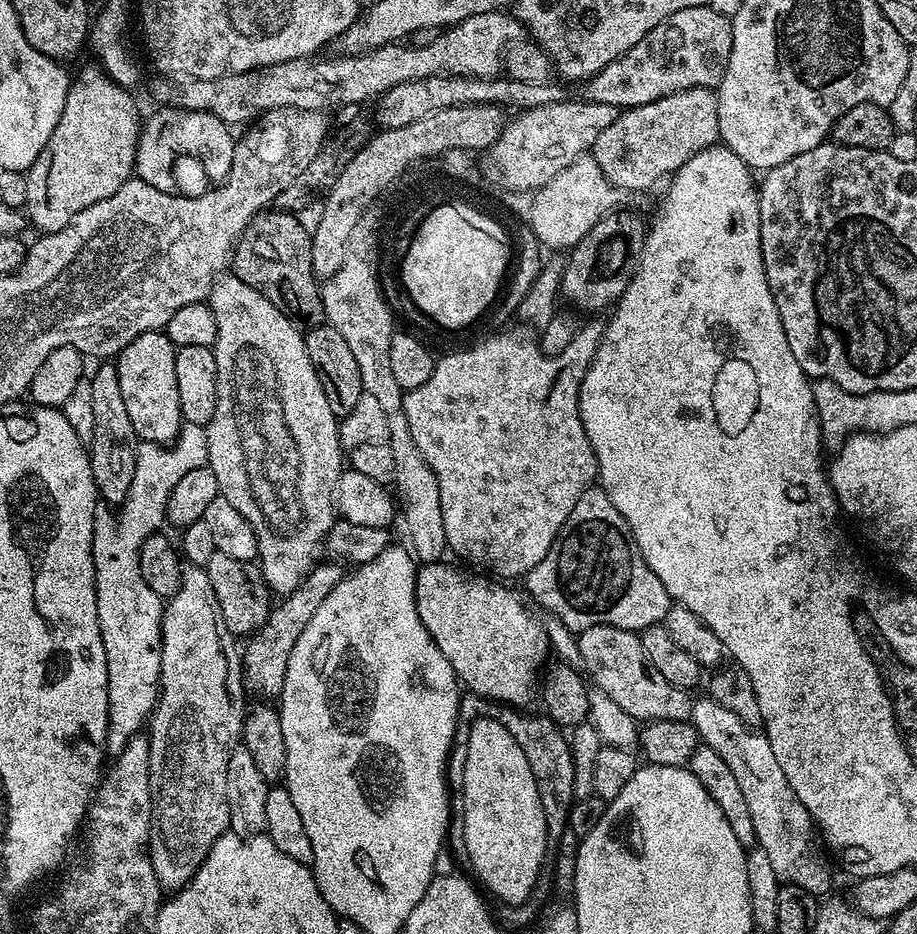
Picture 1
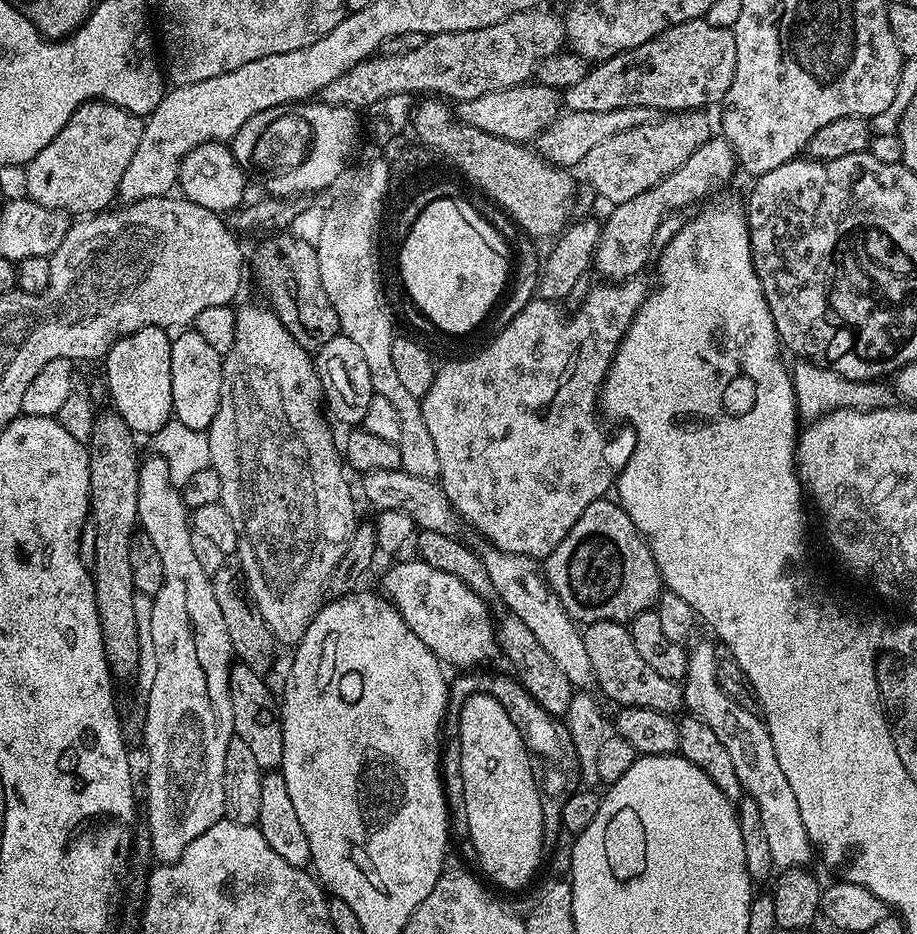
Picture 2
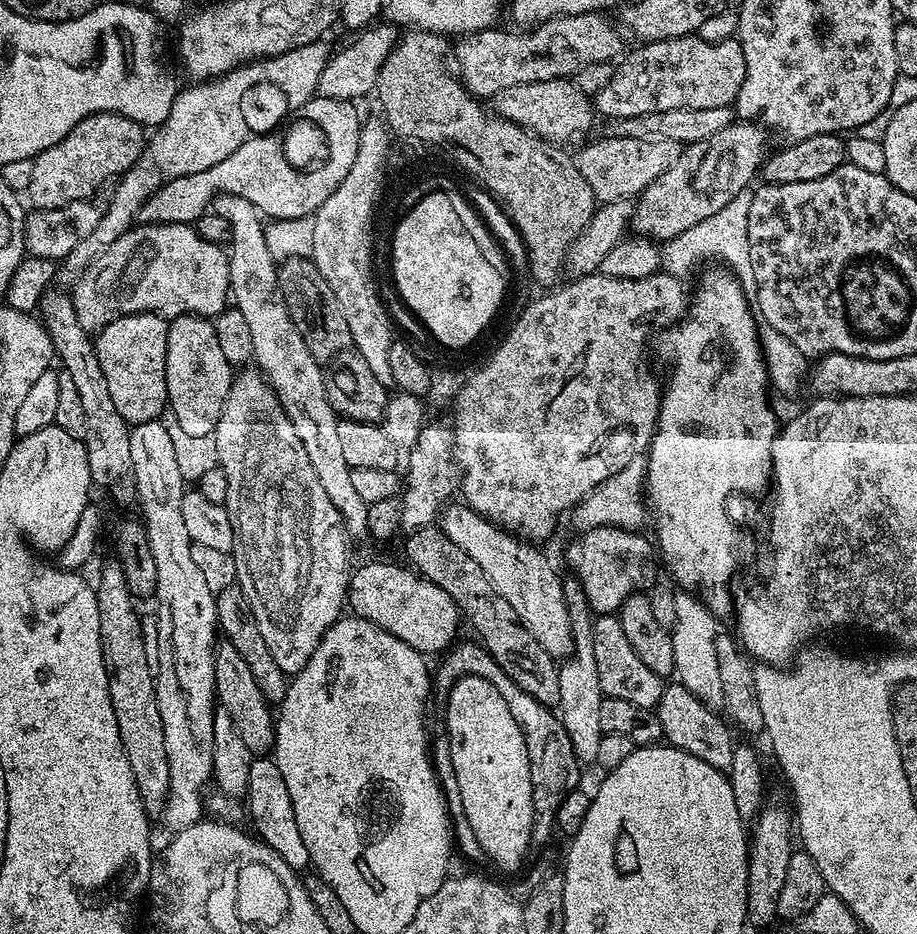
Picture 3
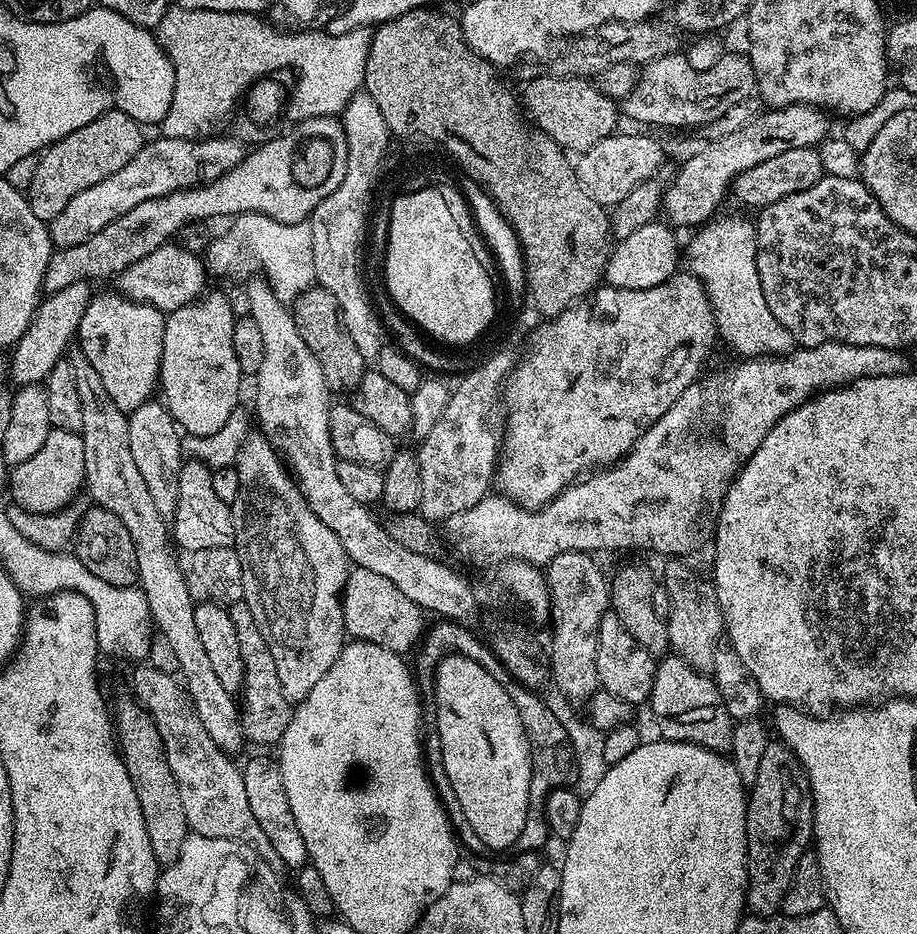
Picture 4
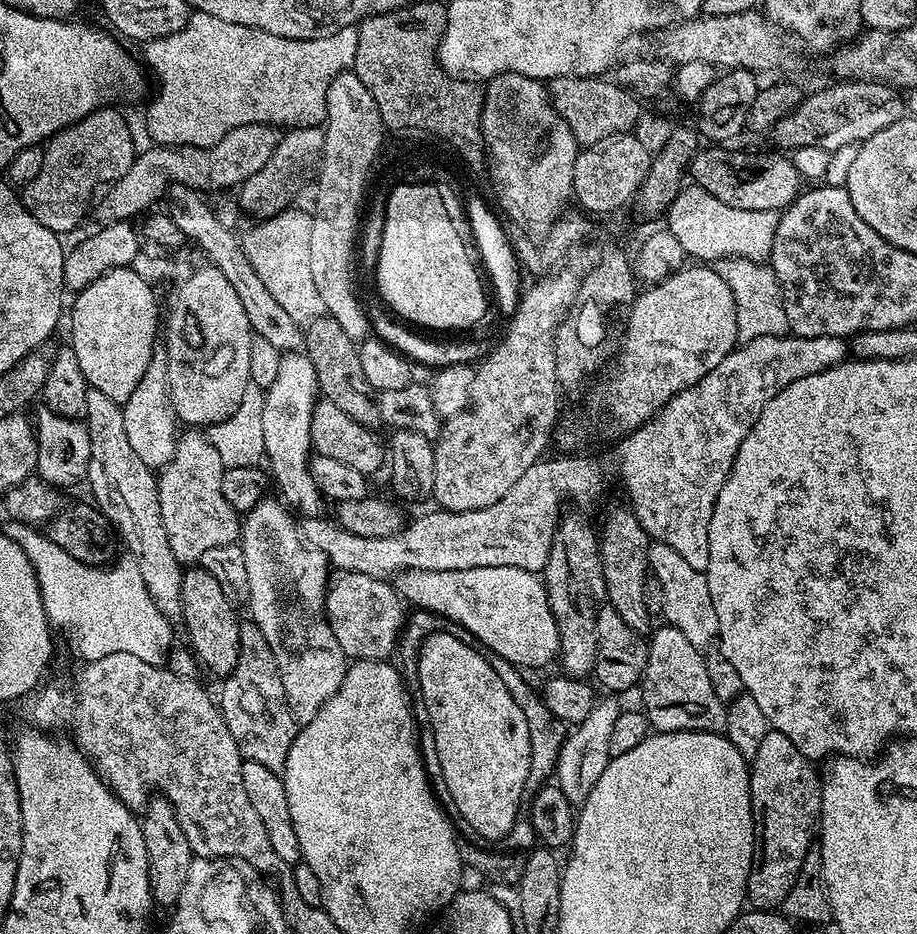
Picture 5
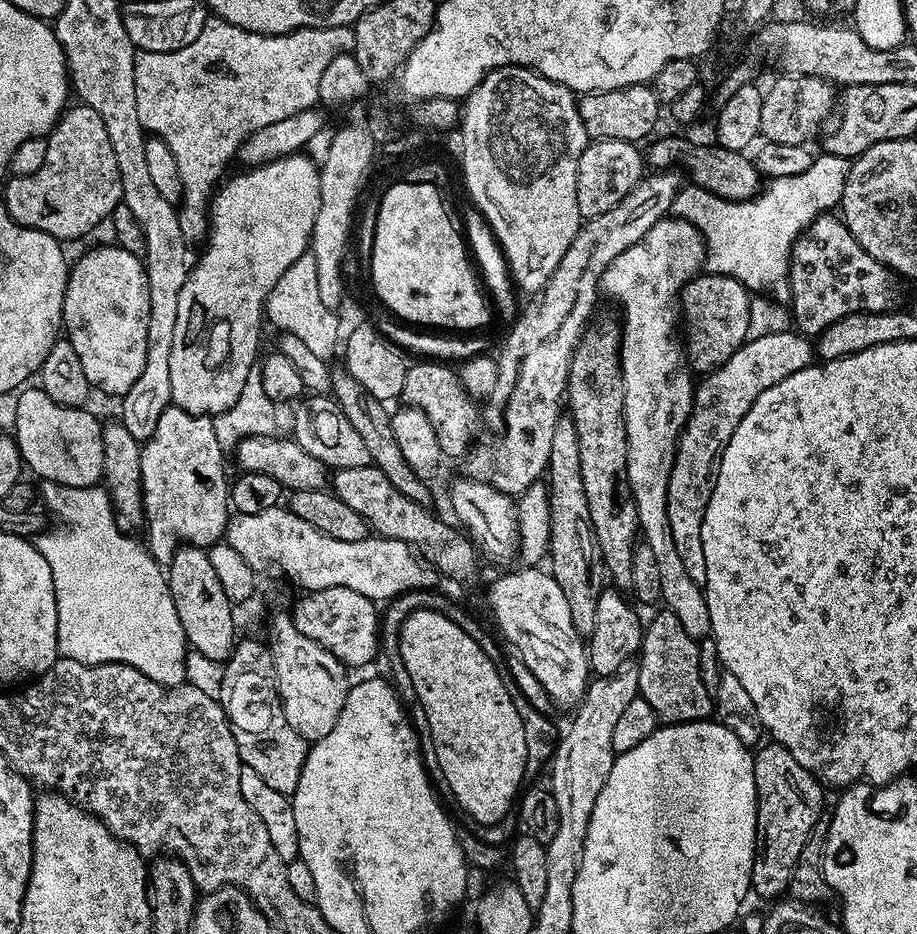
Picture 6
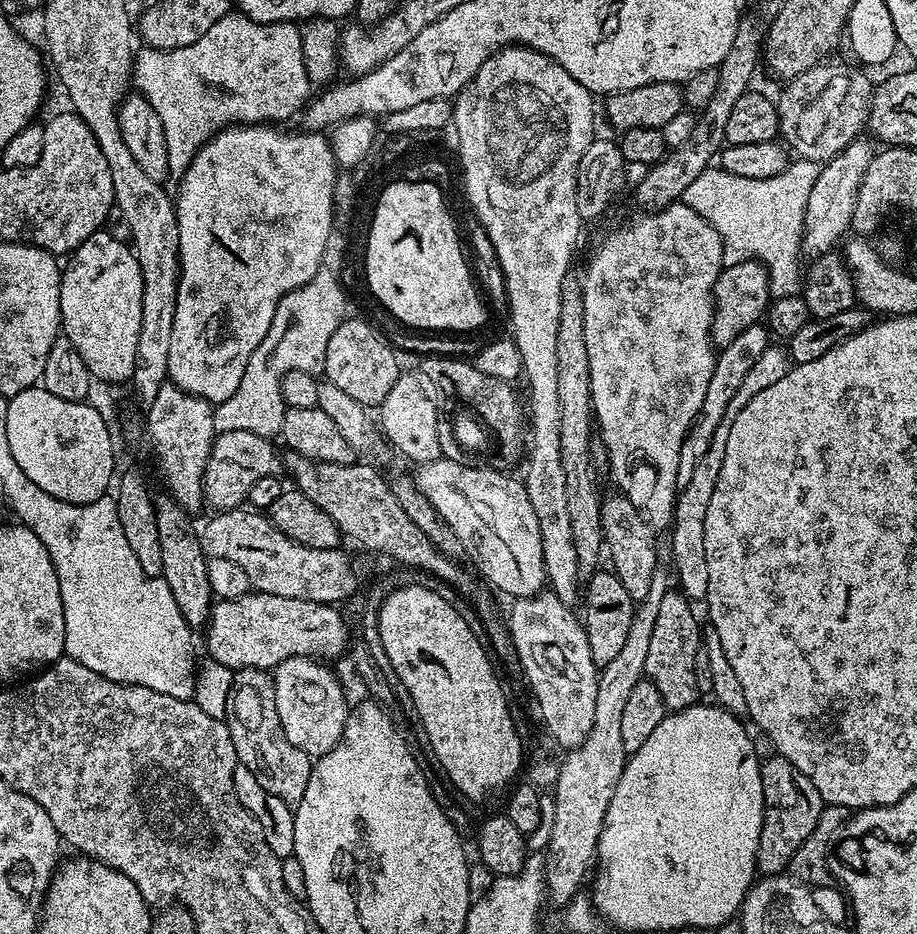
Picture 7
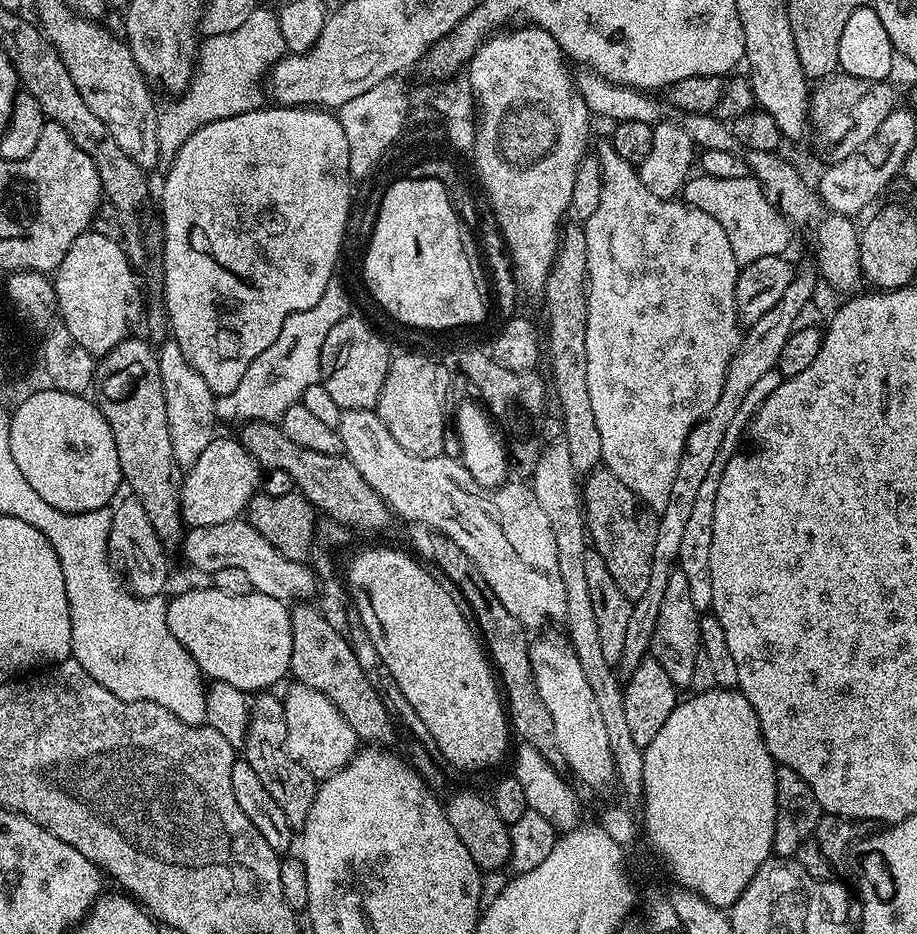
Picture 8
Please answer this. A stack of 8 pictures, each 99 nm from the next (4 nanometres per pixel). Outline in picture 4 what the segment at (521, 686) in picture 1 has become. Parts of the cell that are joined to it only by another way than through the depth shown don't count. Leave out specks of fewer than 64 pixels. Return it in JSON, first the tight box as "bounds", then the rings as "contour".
{"bounds":[344,567,426,654],"contour":[[[353,567],[344,587],[344,631],[352,640],[365,640],[391,652],[408,654],[412,644],[419,645],[426,632],[426,613],[419,608],[394,582],[374,574],[374,570]]]}

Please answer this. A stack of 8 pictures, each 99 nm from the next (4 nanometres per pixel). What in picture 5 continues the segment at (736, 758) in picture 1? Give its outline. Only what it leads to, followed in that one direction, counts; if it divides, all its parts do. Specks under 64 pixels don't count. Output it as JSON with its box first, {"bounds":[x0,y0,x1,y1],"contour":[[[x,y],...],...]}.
{"bounds":[648,542,718,649],"contour":[[[659,542],[648,545],[648,566],[658,586],[662,586],[663,619],[668,619],[665,621],[671,627],[682,630],[682,634],[686,634],[696,648],[707,649],[717,639],[718,630],[718,614],[714,614],[714,602],[710,602],[707,575],[689,566],[678,550]]]}

